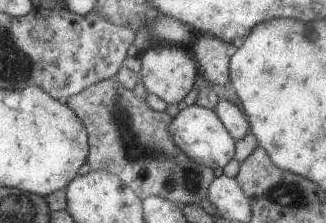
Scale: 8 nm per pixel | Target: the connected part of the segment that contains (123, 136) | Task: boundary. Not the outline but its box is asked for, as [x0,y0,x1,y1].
[67,76,214,207]

